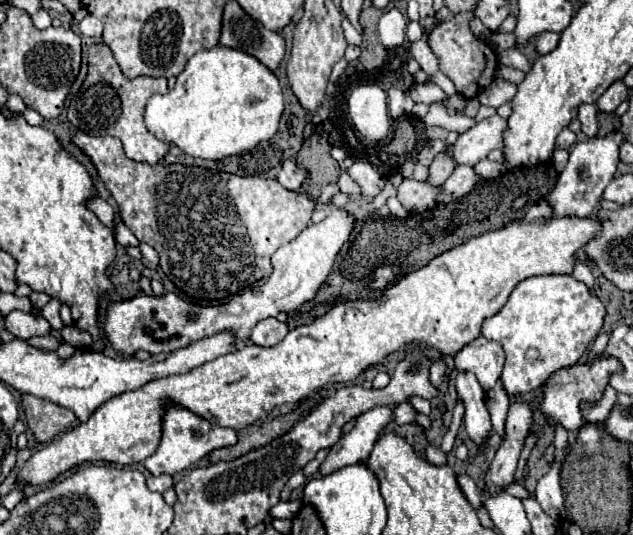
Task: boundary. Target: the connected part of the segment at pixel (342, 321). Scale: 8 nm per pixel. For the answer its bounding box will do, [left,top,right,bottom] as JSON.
[16,218,600,486]

